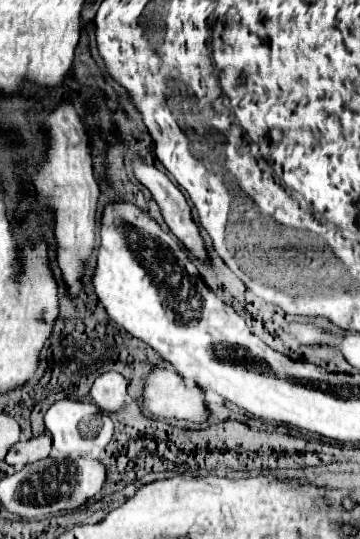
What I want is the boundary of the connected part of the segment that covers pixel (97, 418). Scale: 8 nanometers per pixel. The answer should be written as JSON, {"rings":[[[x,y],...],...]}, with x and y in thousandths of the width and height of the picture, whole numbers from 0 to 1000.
{"rings":[[[156,744],[122,770],[128,796],[150,818],[150,829],[172,844],[228,844],[228,848],[267,848],[289,837],[289,829],[306,822],[317,807],[317,788],[294,766],[278,766],[261,751],[228,748],[228,744]]]}

